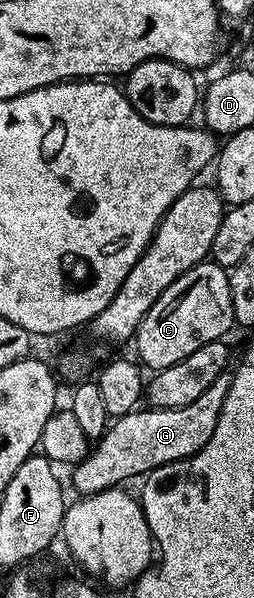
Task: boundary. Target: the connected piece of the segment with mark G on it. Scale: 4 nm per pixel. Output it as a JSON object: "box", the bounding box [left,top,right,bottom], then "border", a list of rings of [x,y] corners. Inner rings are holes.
{"box":[71,371,232,497],"border":[[[225,371],[186,407],[177,409],[154,409],[141,407],[133,413],[115,418],[104,431],[104,436],[95,442],[85,461],[80,461],[71,470],[72,489],[80,497],[98,495],[107,489],[123,486],[131,477],[137,479],[153,473],[158,467],[175,461],[187,461],[214,435],[218,417],[222,415],[222,403],[232,386],[232,373]]]}

